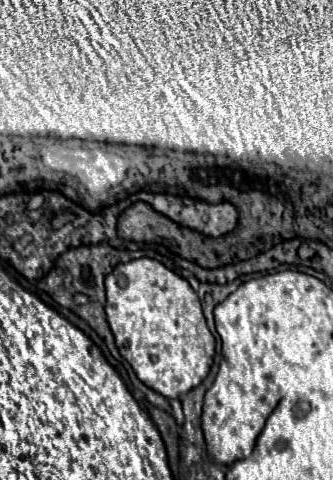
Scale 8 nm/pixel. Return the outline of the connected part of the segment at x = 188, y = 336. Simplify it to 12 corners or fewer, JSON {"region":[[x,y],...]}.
{"region":[[162,262],[106,276],[120,354],[178,398],[216,340],[198,294]]}

